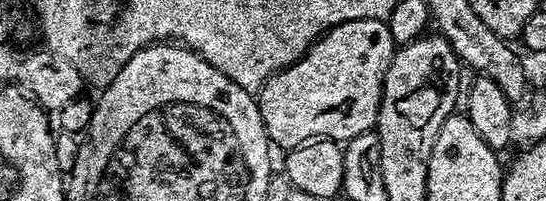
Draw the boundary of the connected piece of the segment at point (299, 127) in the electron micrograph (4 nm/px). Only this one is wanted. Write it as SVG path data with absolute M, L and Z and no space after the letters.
M379 18L350 20L338 24L333 30L324 31L293 66L279 70L260 87L258 101L260 115L268 133L267 141L273 147L281 146L281 151L287 152L313 140L331 140L343 144L349 138L373 129L376 125L376 113L380 110L384 77L397 49L396 41L390 36L387 21Z

